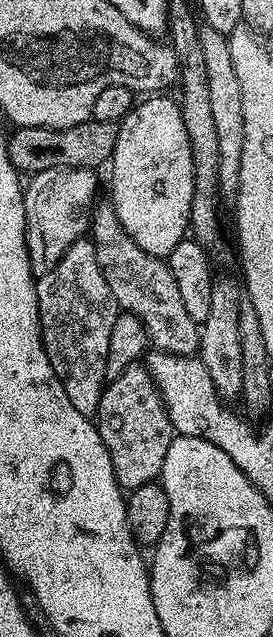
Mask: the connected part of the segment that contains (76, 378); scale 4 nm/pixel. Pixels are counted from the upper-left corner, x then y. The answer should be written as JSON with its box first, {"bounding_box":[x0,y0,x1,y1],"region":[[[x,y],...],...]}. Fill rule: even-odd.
{"bounding_box":[36,237,122,415],"region":[[[91,237],[74,240],[70,248],[54,264],[50,272],[36,278],[40,335],[50,360],[50,368],[58,376],[70,404],[78,412],[95,415],[100,394],[106,385],[106,359],[110,348],[110,332],[114,332],[114,320],[122,313],[98,268],[98,256]]]}

